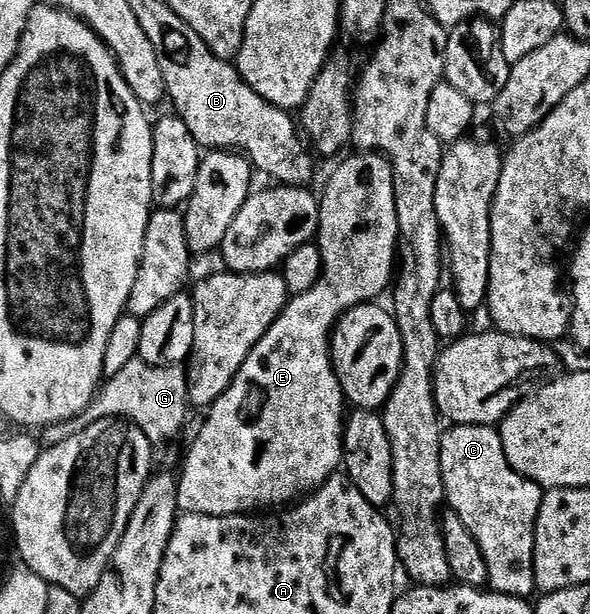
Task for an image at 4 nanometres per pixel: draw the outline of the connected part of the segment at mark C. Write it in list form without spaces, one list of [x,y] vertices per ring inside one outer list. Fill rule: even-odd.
[[[454,424],[452,428],[446,428],[441,439],[441,469],[445,475],[448,504],[452,512],[464,515],[465,525],[482,549],[489,563],[492,588],[512,597],[532,598],[532,593],[538,592],[533,553],[543,498],[542,486],[536,485],[530,477],[525,477],[513,466],[511,458],[505,453],[500,428],[463,424]]]

